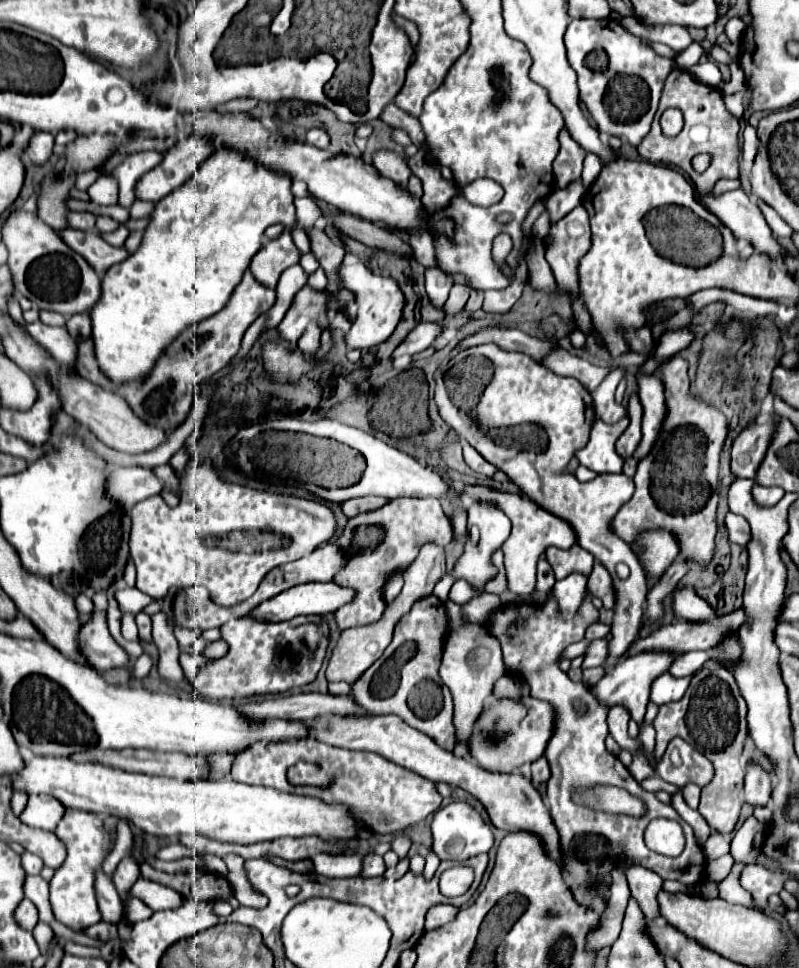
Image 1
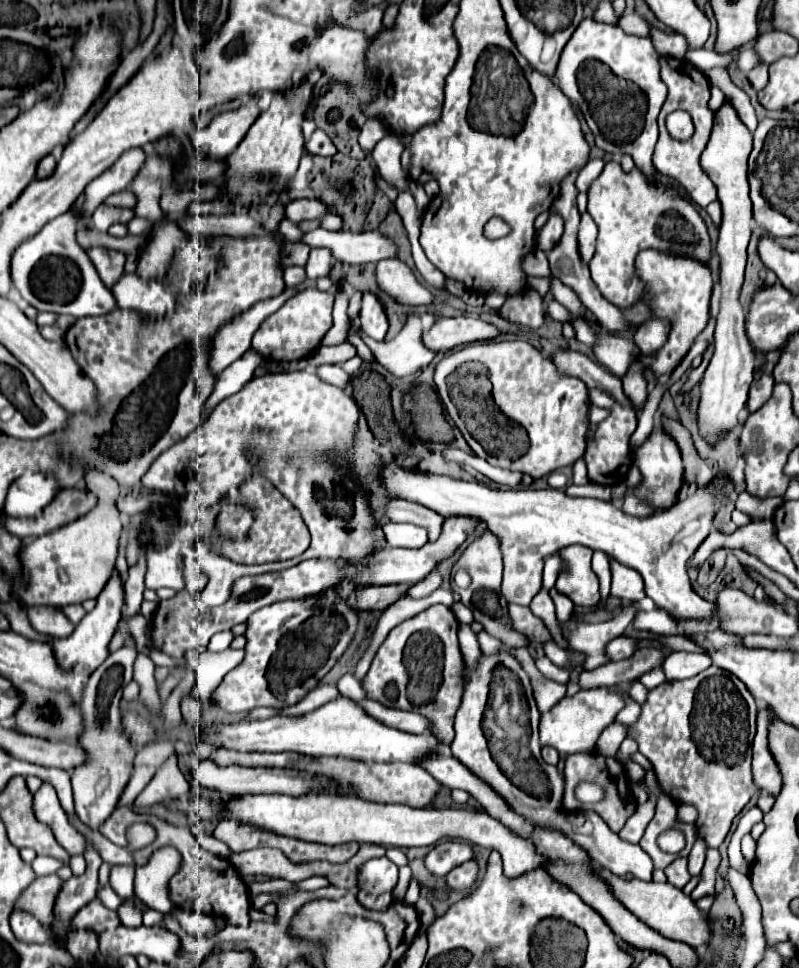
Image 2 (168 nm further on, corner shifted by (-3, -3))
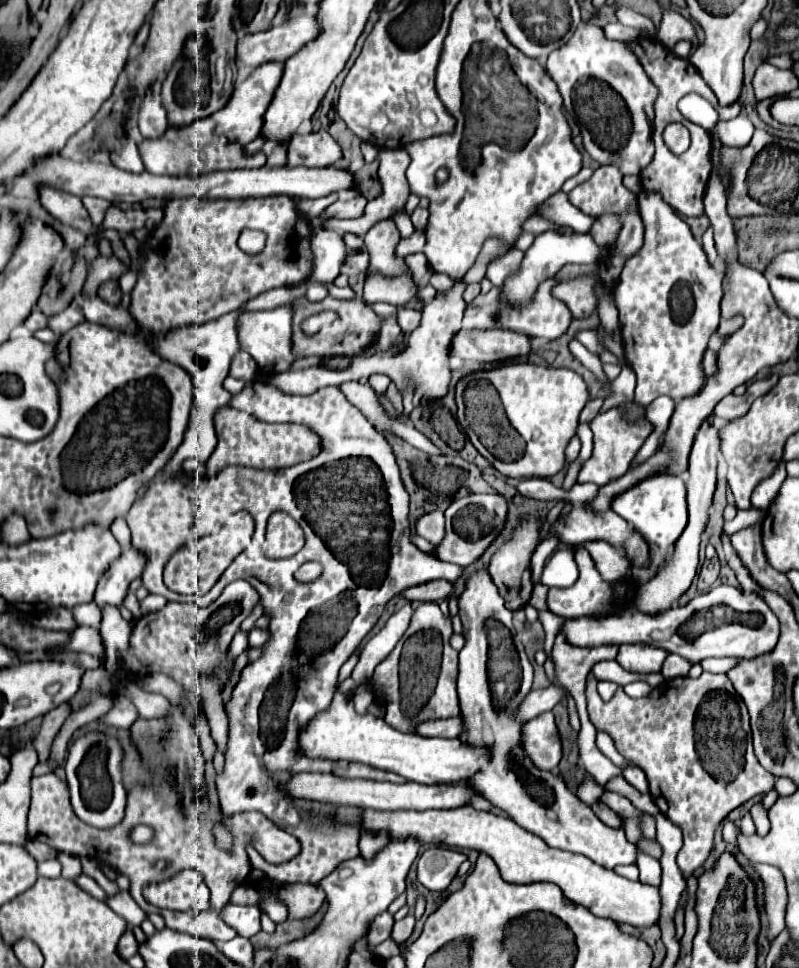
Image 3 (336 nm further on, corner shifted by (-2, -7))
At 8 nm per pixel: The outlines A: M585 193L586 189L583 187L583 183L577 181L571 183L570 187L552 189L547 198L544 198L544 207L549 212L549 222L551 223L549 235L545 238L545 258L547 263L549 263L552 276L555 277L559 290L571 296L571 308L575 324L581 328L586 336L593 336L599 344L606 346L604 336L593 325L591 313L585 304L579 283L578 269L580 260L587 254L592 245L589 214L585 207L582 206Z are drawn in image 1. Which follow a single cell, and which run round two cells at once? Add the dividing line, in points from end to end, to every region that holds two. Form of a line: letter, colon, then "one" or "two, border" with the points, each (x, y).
A: two, border (581, 205), (579, 204), (551, 225)

